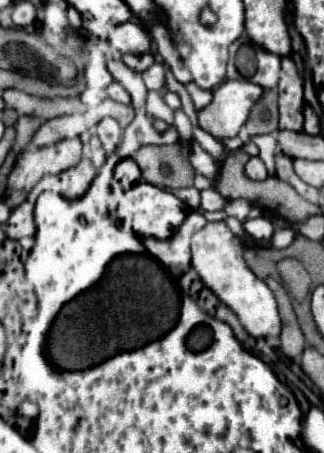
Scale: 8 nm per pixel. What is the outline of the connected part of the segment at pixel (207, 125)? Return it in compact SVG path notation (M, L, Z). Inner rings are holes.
M226 80L214 88L212 102L198 112L200 128L216 138L234 138L264 88L248 80Z

